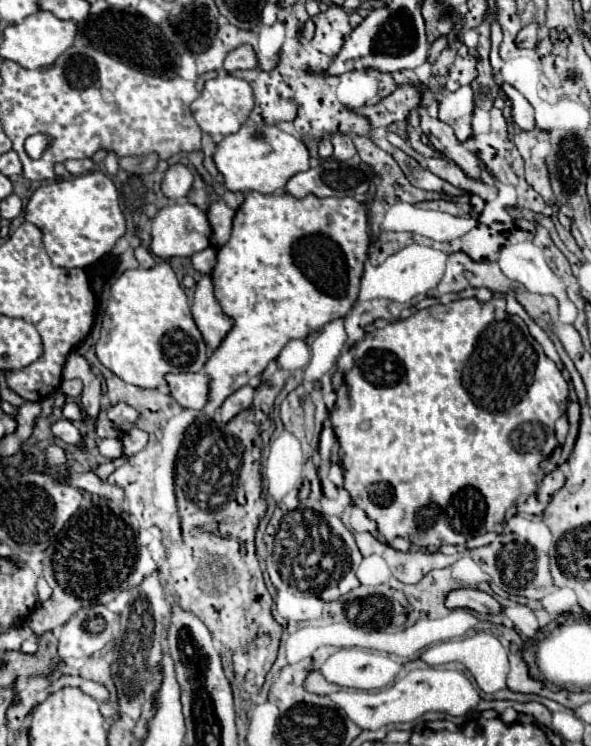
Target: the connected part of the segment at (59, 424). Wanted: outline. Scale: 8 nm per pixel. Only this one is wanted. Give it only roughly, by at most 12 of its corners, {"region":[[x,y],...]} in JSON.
{"region":[[65,418],[53,424],[59,440],[85,448],[81,432]]}

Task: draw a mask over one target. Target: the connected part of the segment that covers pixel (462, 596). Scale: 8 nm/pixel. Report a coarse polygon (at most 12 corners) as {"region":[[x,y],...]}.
{"region":[[453,590],[447,608],[479,614],[499,614],[503,606],[487,592]]}

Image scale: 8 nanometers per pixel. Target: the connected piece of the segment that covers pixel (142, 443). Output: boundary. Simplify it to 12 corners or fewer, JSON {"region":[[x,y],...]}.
{"region":[[134,427],[121,440],[122,455],[133,455],[146,447],[148,434]]}

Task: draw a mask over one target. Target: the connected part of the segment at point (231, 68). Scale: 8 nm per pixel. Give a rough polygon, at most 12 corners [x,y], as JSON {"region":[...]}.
{"region":[[243,44],[225,58],[227,72],[259,68],[253,46]]}

